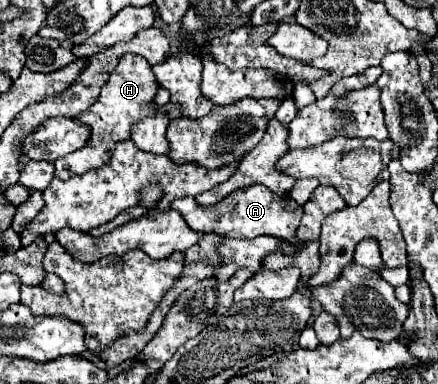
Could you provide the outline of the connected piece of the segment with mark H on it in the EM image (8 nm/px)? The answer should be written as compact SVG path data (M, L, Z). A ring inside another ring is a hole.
M124 54L118 60L116 70L108 76L106 84L100 90L100 96L96 98L96 102L80 112L74 120L80 124L86 124L90 128L90 138L86 142L84 148L80 148L78 152L72 152L60 160L54 162L56 166L56 176L58 178L70 178L70 176L78 176L84 174L92 168L100 168L104 166L104 162L108 162L108 158L112 156L112 146L116 146L116 142L130 138L130 128L132 122L154 114L156 110L152 108L152 98L156 94L156 86L154 86L154 72L152 66L136 54Z

